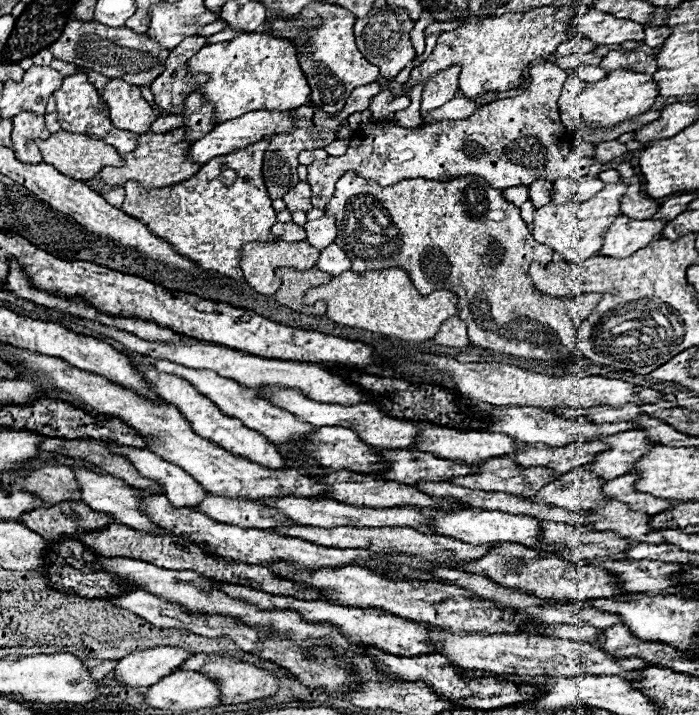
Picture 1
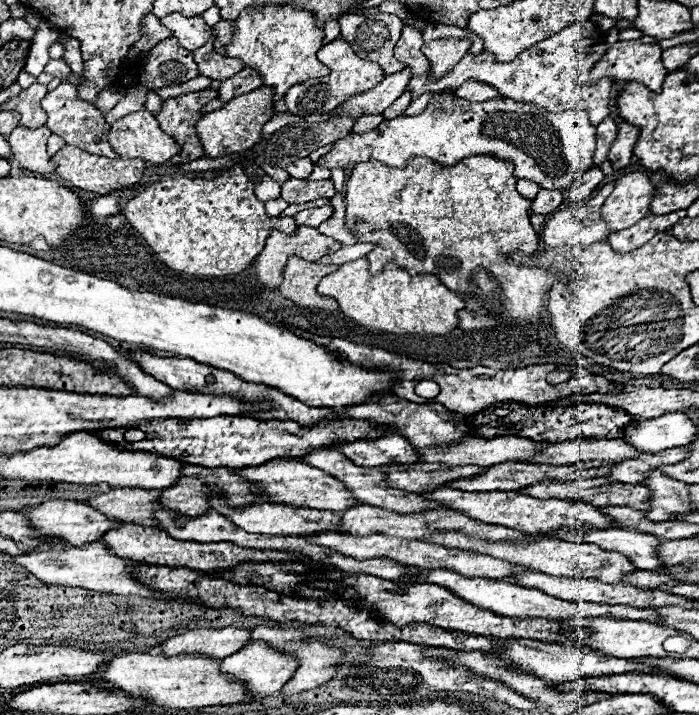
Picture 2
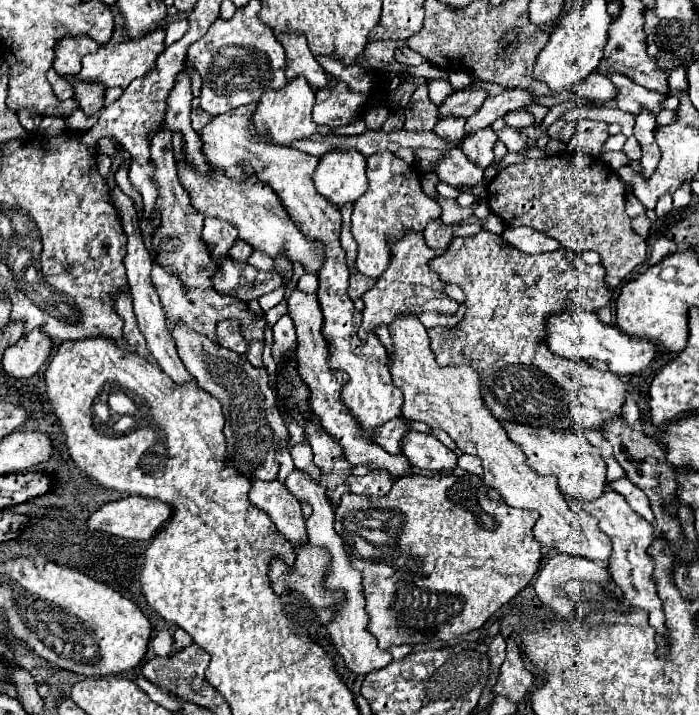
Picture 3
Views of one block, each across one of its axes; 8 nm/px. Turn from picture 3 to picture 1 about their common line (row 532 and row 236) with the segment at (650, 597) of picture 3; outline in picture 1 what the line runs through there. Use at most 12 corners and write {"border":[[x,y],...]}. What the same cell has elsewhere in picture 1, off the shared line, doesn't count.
{"border":[[618,216],[600,254],[626,258],[662,234],[666,220]]}

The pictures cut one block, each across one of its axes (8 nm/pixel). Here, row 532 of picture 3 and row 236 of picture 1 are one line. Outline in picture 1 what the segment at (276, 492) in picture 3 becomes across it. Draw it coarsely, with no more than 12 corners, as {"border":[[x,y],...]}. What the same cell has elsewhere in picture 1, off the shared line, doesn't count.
{"border":[[276,222],[272,234],[284,242],[306,240],[304,226]]}

